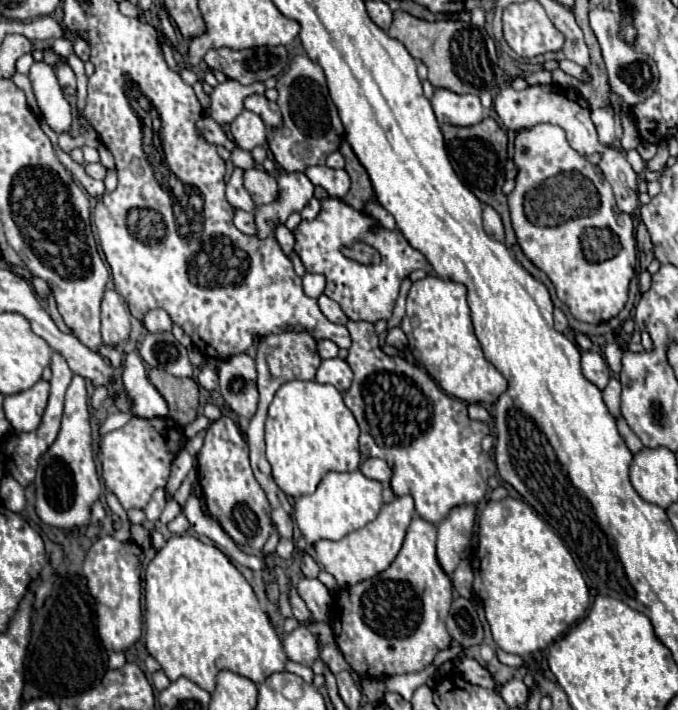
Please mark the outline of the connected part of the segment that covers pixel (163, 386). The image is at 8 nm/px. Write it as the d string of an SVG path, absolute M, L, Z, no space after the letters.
M152 368L150 382L164 396L170 408L170 418L174 418L180 426L186 426L198 416L198 384L192 378L176 378L166 370Z

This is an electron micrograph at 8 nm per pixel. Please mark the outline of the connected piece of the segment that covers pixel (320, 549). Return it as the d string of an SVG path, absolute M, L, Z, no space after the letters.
M396 496L390 504L384 504L378 518L366 524L364 528L354 530L352 534L344 536L338 542L326 542L326 540L316 542L314 544L315 559L322 569L336 578L340 588L354 586L362 580L374 578L376 574L380 574L394 562L404 542L404 534L412 516L414 516L414 500L410 496Z

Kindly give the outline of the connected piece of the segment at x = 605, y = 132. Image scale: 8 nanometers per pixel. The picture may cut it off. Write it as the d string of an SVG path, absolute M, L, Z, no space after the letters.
M596 108L592 110L592 122L598 130L598 138L602 144L610 146L614 140L616 140L616 120L614 120L614 114L604 110L604 108Z

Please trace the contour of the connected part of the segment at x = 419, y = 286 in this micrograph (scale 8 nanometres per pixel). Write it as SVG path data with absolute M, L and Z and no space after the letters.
M426 276L424 280L414 282L406 300L406 316L400 328L408 336L408 348L416 364L424 366L446 394L468 404L494 404L500 394L508 390L506 378L494 370L494 366L482 354L470 320L466 286L452 280L442 280L438 276Z

